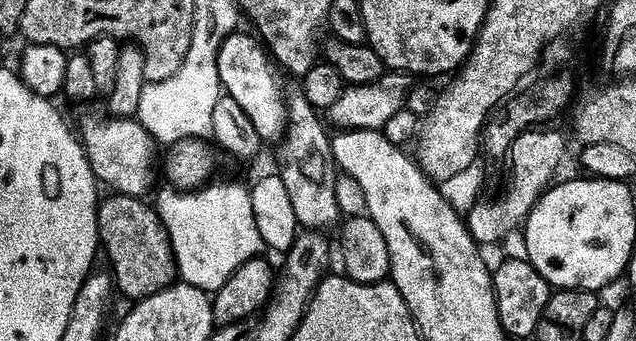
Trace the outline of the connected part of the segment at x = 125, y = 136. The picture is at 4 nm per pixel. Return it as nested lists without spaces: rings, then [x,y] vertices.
[[[110,118],[82,134],[94,177],[113,193],[129,198],[145,199],[156,182],[156,150],[158,144],[137,119]]]

